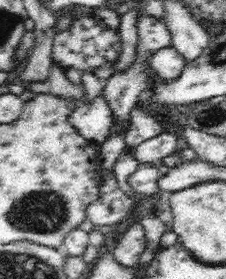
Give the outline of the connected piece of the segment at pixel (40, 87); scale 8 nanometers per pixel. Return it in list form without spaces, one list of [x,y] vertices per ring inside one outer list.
[[[54,63],[48,70],[48,76],[45,79],[35,81],[20,82],[23,84],[25,90],[30,92],[40,93],[52,93],[56,95],[64,95],[66,97],[72,97],[74,100],[78,100],[82,96],[83,89],[78,85],[74,85],[58,64]]]

